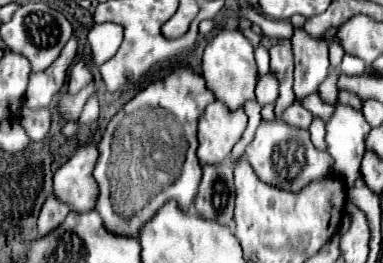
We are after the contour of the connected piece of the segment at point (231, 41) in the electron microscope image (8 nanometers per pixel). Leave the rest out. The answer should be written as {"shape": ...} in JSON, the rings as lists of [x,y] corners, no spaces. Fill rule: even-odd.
{"shape":[[[222,28],[204,48],[202,56],[202,76],[206,86],[216,94],[220,102],[224,102],[230,110],[242,108],[244,102],[254,100],[254,86],[256,86],[256,62],[254,62],[254,48],[248,38],[240,30]]]}

